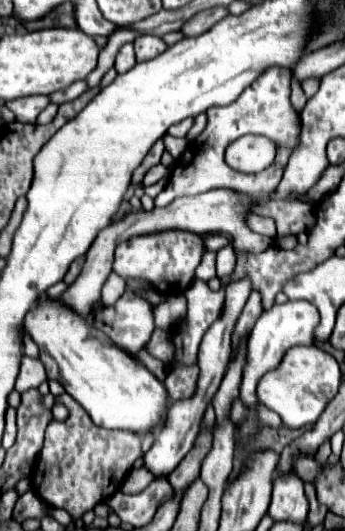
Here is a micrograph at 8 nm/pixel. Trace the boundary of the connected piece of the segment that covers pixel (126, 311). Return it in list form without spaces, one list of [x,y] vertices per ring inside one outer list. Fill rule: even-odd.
[[[124,293],[116,305],[90,313],[88,323],[100,327],[118,347],[134,355],[154,331],[154,305],[136,293]]]

